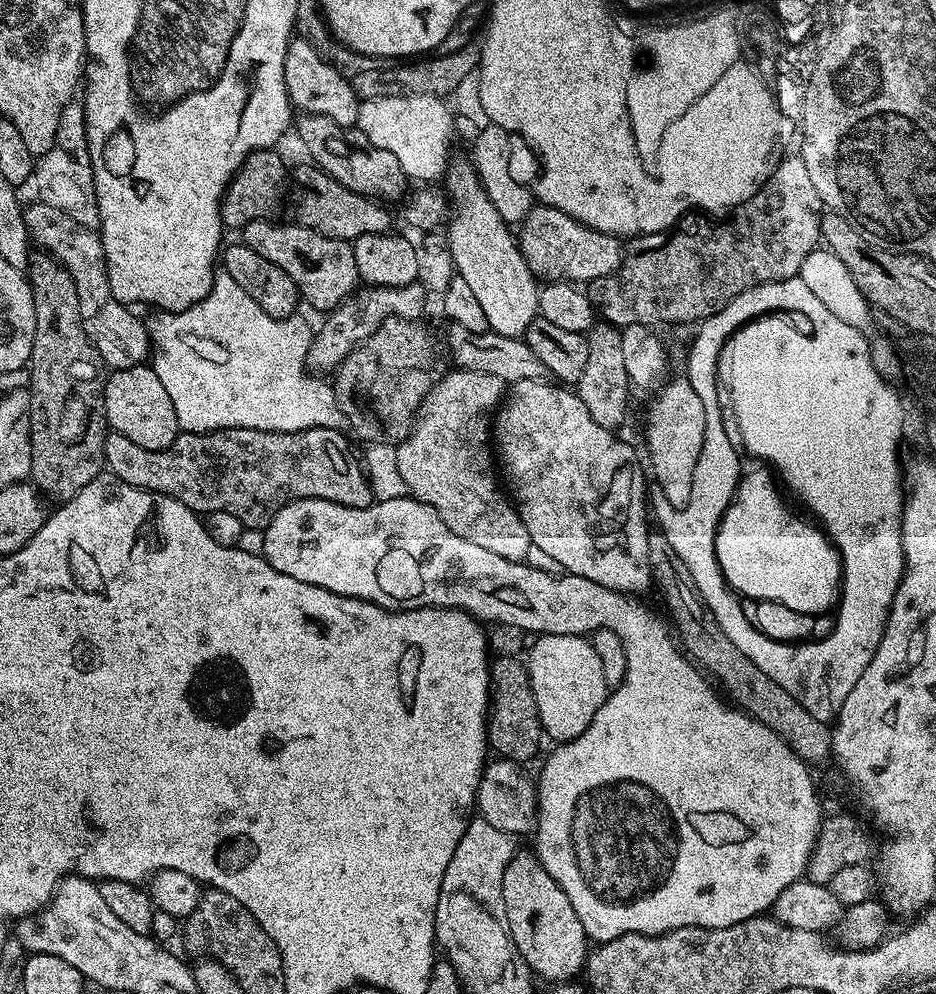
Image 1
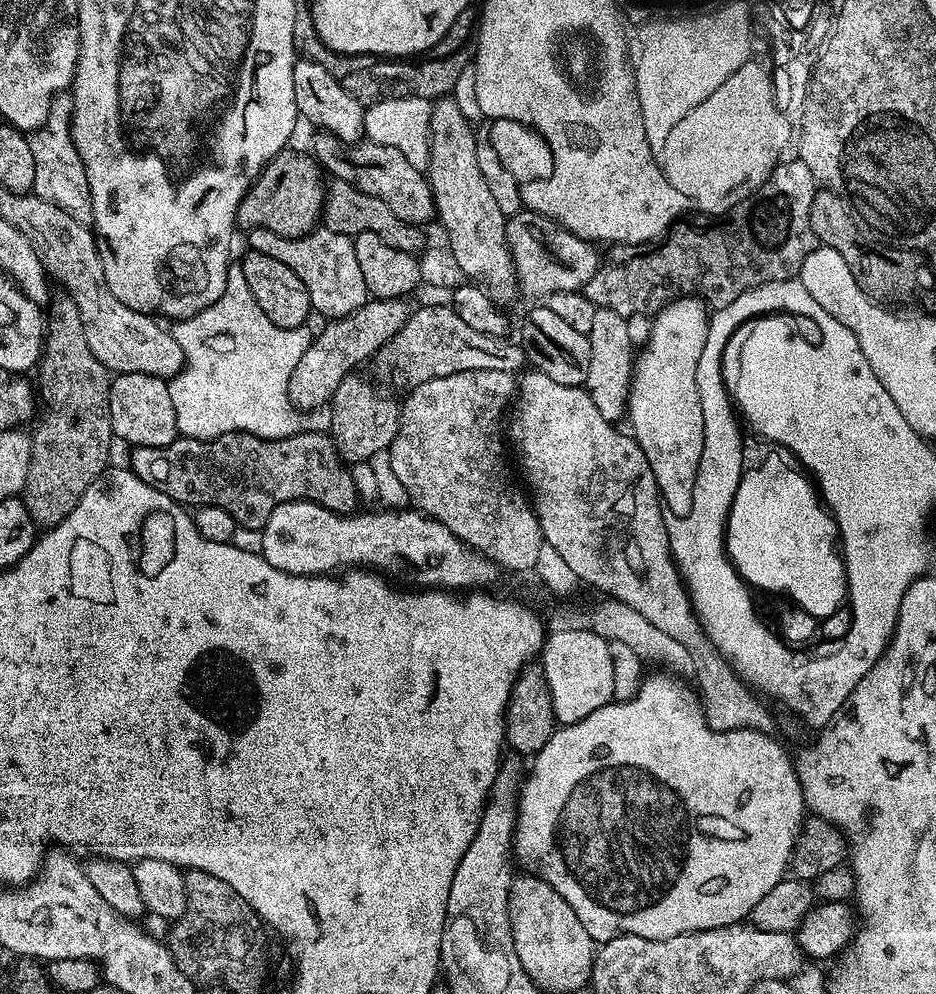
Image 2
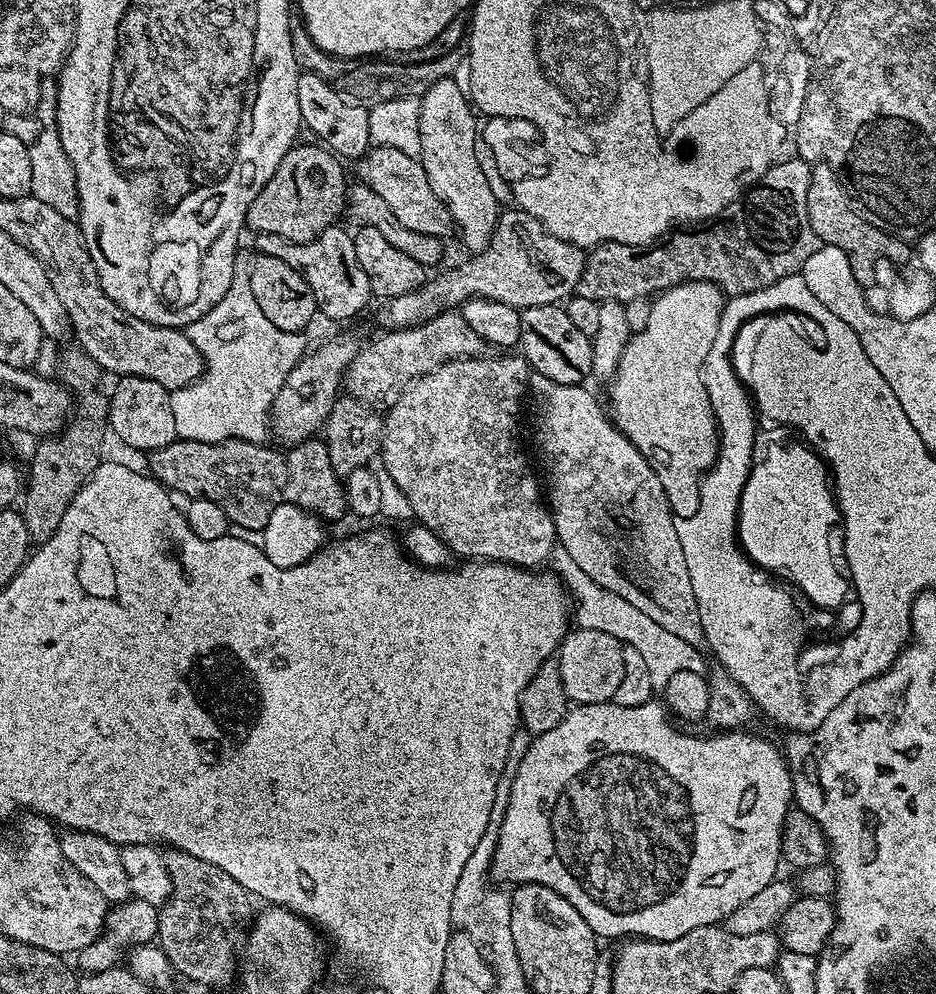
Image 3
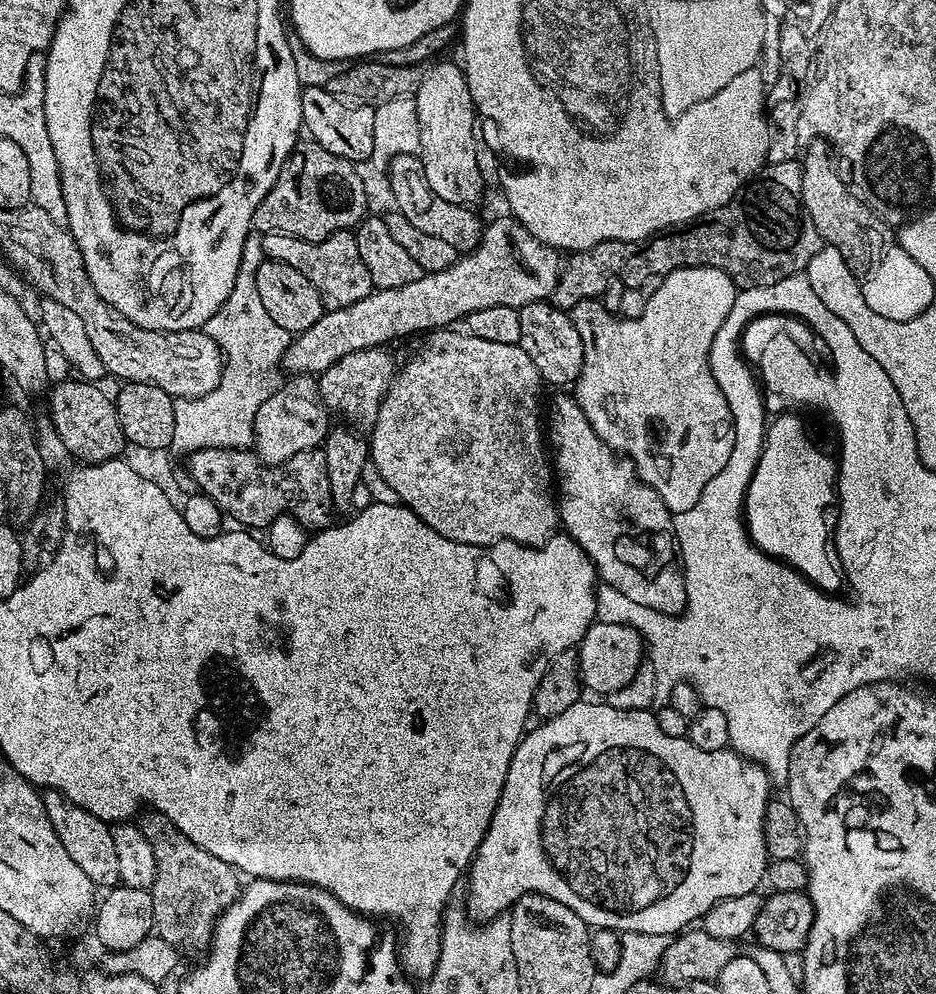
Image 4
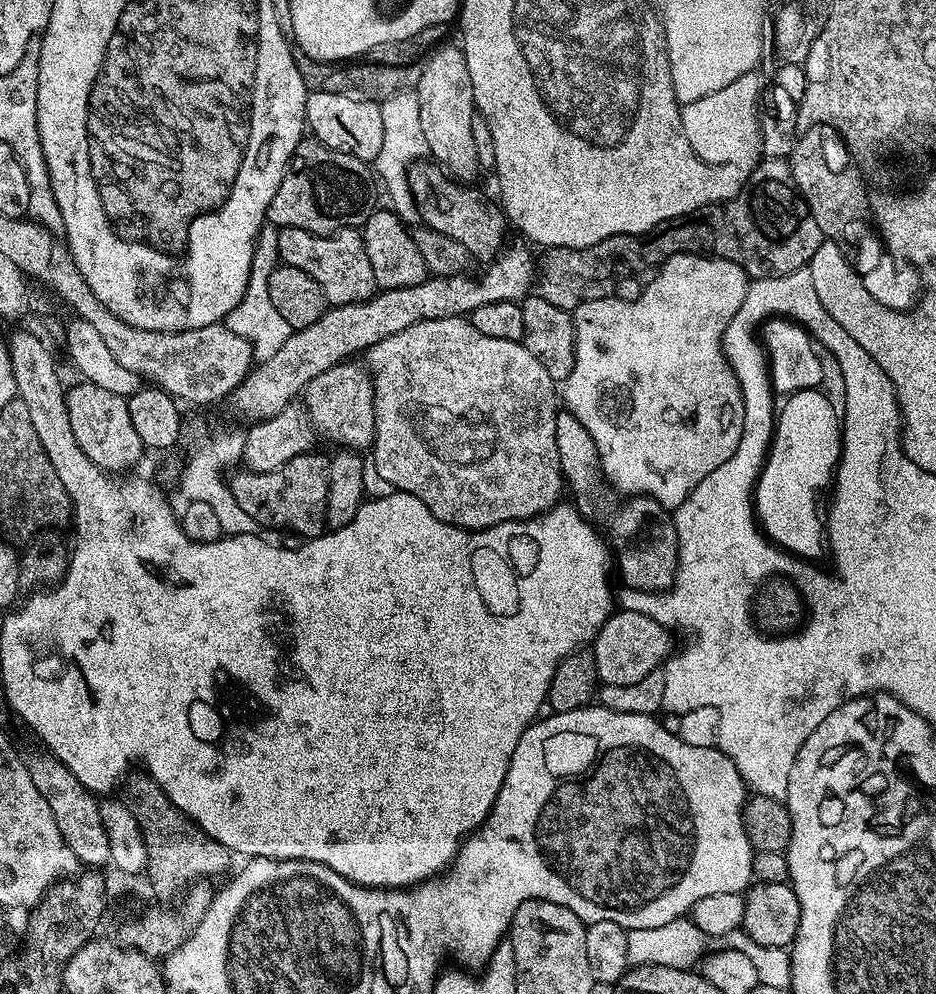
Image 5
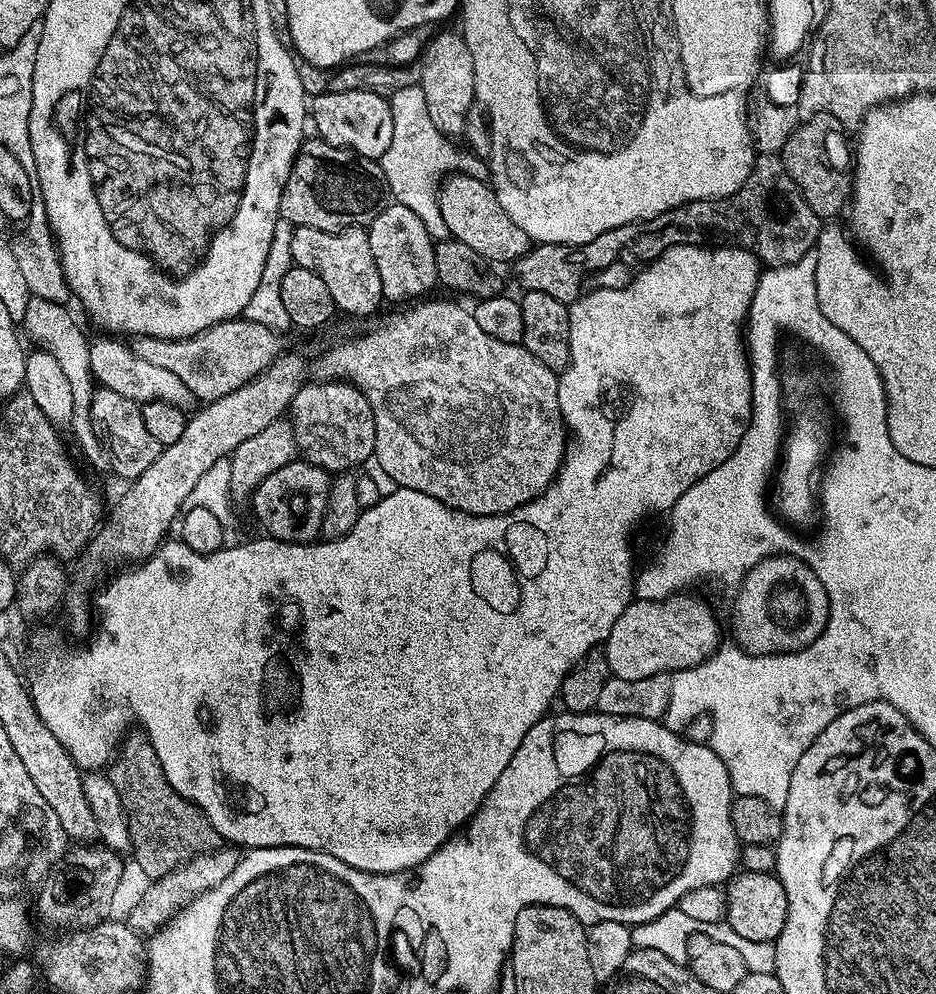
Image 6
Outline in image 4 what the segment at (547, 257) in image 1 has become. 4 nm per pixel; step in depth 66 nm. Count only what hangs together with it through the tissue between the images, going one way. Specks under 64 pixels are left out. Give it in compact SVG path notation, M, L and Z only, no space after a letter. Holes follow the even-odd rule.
M503 214L492 225L485 227L480 233L480 244L470 253L461 255L446 270L437 272L425 272L418 282L410 282L407 286L394 286L393 288L378 288L366 298L358 298L358 302L350 302L350 306L333 308L325 311L323 316L310 326L310 330L299 333L289 343L282 361L283 371L298 376L316 376L324 372L338 358L346 358L346 354L354 354L354 350L366 350L391 345L391 340L400 340L403 336L412 336L415 332L427 334L433 330L444 330L455 320L463 321L474 310L486 310L486 306L510 306L521 308L527 304L533 304L539 300L547 301L552 291L560 281L560 269L562 256L555 248L548 247L526 226L516 221L515 216Z

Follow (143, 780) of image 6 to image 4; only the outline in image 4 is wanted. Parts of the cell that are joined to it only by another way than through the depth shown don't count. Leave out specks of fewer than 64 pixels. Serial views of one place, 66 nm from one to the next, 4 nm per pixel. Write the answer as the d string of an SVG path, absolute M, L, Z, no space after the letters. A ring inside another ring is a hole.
M151 810L145 813L144 817L139 817L138 827L154 850L156 877L150 891L155 935L181 953L203 953L212 942L217 920L240 896L241 877L231 864L222 862L222 858L214 858L214 854L202 850L202 846L194 846L194 842L190 842L190 838L178 831L165 816Z

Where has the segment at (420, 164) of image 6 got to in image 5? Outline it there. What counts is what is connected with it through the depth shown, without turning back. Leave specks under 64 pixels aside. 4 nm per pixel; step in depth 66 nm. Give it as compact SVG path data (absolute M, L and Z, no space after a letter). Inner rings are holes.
M415 91L399 92L386 98L380 104L380 109L382 110L382 150L378 150L376 155L374 172L377 177L380 175L384 179L386 187L392 188L388 192L389 198L392 199L391 211L395 212L401 220L408 222L411 221L411 216L415 212L417 215L418 212L412 189L409 187L408 167L420 155L423 157L428 150L426 138L422 134L422 118L418 118L418 98Z

